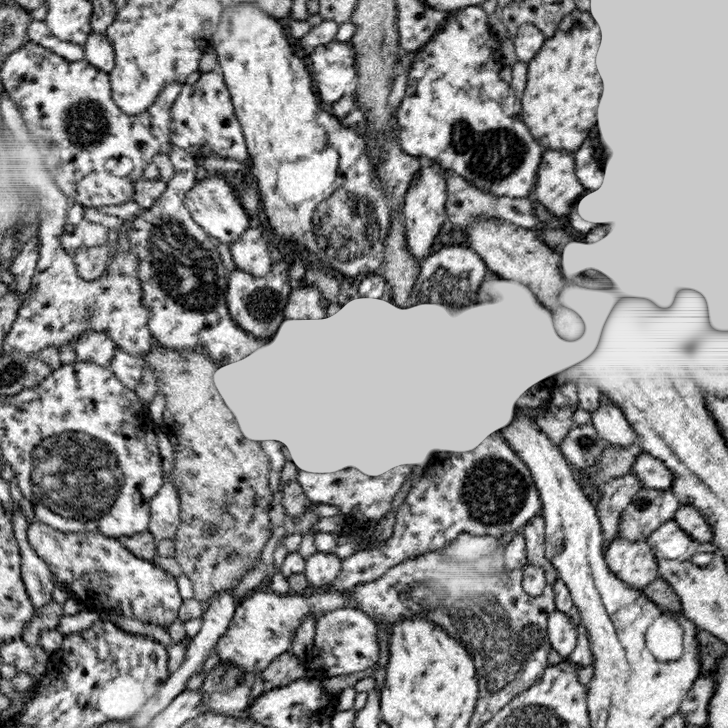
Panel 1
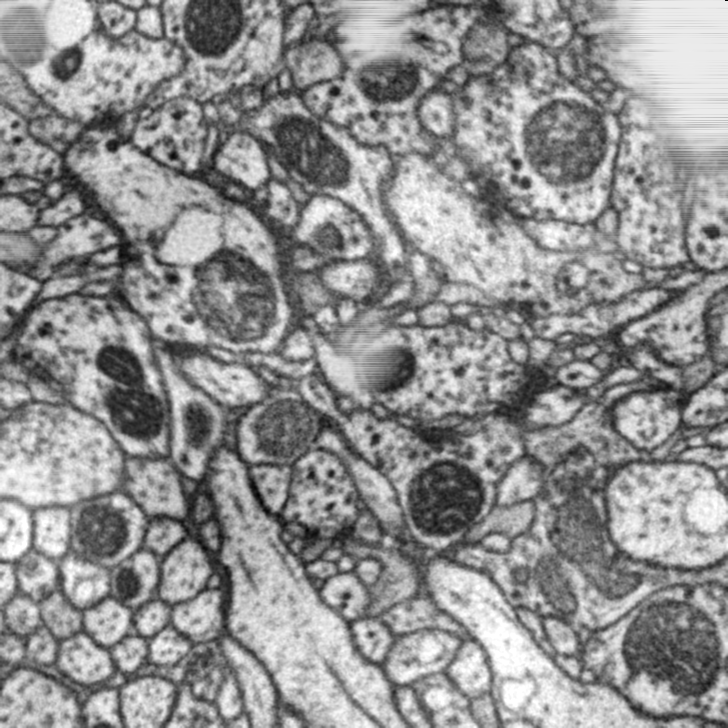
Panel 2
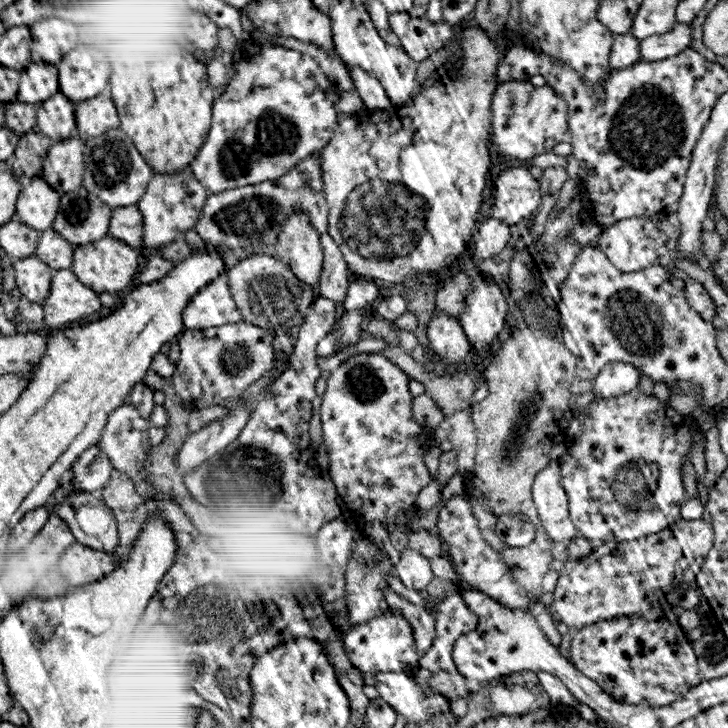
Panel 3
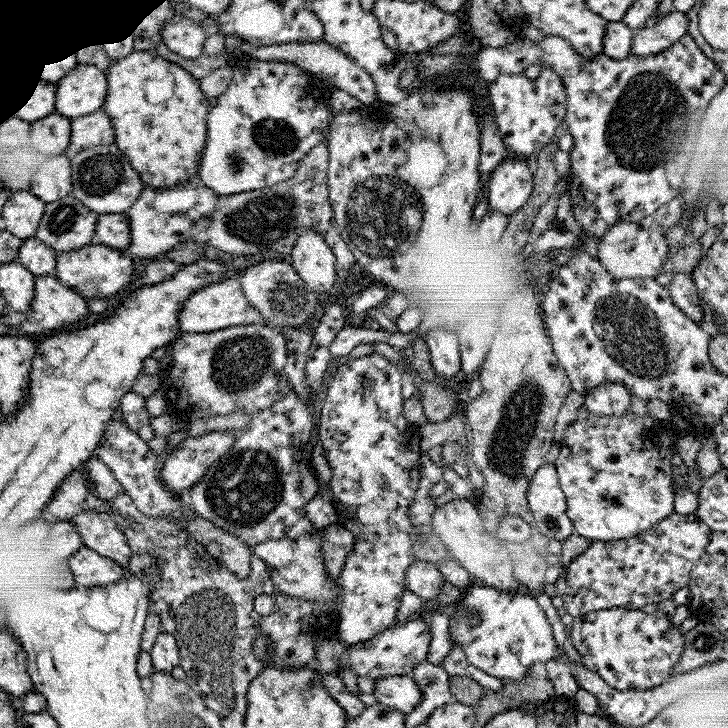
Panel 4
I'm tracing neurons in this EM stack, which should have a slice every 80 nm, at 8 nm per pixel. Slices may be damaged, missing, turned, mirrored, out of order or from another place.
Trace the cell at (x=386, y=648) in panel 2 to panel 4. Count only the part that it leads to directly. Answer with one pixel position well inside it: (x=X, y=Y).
(x=106, y=487)

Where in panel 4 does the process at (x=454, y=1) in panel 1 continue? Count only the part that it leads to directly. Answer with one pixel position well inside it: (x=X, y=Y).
(x=214, y=0)

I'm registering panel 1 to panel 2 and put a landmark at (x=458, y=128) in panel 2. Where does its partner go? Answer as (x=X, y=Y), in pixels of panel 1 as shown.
(x=101, y=380)

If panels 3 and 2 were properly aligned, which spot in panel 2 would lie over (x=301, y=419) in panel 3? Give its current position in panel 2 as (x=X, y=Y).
(x=402, y=431)

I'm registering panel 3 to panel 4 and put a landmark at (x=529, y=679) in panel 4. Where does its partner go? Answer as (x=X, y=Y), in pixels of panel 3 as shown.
(x=519, y=687)

